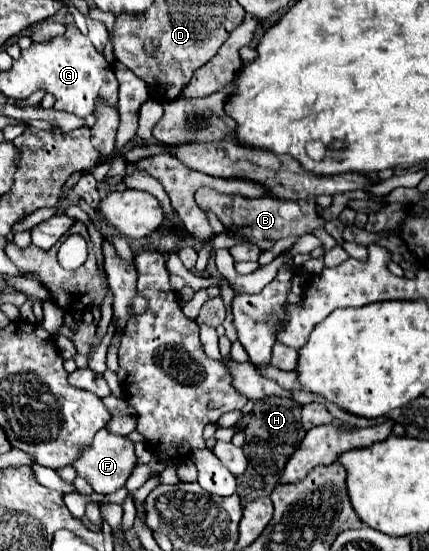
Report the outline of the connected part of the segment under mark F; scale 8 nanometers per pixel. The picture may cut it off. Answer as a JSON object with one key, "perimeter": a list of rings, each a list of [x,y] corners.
{"perimeter":[[[106,428],[100,430],[94,436],[94,442],[90,448],[86,448],[82,452],[82,456],[72,464],[74,470],[78,472],[78,476],[86,478],[90,482],[90,486],[94,488],[94,492],[98,494],[112,494],[118,488],[122,488],[128,480],[128,476],[132,474],[134,466],[136,466],[136,452],[134,452],[134,444],[126,438],[126,436],[118,436],[108,432]]]}

